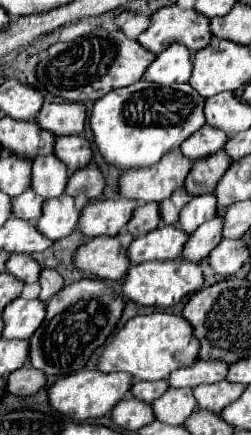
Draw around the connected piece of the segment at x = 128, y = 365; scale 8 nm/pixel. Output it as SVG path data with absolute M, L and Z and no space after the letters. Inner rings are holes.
M171 313L137 315L115 333L111 343L105 345L97 369L101 373L123 371L137 381L159 381L167 379L169 373L175 369L191 367L197 361L197 351L199 341L195 339L193 329L183 317Z

